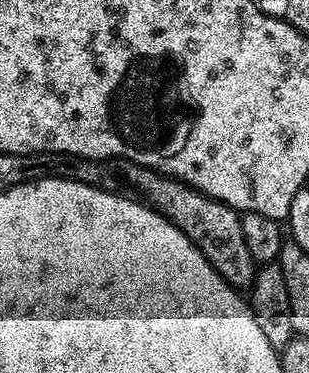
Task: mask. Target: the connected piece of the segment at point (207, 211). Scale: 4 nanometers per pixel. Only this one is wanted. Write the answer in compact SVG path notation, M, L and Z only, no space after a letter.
M124 162L120 167L123 167L119 171L120 177L136 191L134 194L151 210L167 218L181 233L185 233L185 237L193 241L196 249L211 262L215 272L226 283L236 289L250 288L255 280L257 265L251 260L249 249L245 249L245 237L241 237L240 212L160 171L129 162Z

